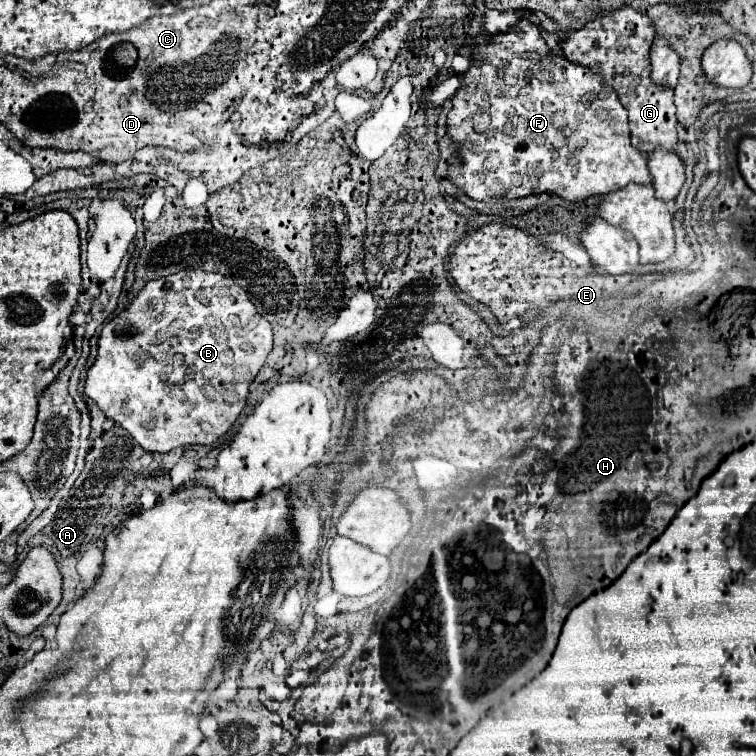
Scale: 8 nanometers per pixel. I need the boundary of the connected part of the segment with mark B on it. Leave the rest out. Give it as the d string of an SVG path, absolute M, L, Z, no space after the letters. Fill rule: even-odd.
M189 268L189 270L181 270L181 272L177 272L173 276L167 276L167 278L151 280L133 298L129 308L125 308L109 324L105 324L105 328L101 332L101 338L99 338L97 360L95 360L95 364L87 372L85 394L99 406L99 410L109 420L113 420L115 424L125 428L145 452L161 452L163 454L163 452L169 452L173 448L181 448L181 446L189 446L189 444L213 444L219 436L223 436L227 430L231 430L231 426L239 418L239 414L241 414L241 410L245 406L247 394L249 394L249 384L255 380L255 376L263 368L263 364L265 364L265 360L267 360L271 350L273 350L273 330L271 330L271 324L255 310L253 302L249 300L249 296L245 294L245 290L241 286L237 286L227 276Z

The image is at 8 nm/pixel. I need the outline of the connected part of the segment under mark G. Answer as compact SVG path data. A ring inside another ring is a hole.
M621 6L605 16L597 16L587 22L577 32L569 34L561 42L563 56L571 62L587 64L591 70L599 72L605 82L617 92L619 102L629 114L631 144L639 152L651 152L655 148L673 150L677 144L677 118L673 104L673 88L659 86L651 80L651 60L649 50L655 38L655 26L649 16L633 10L631 6Z

